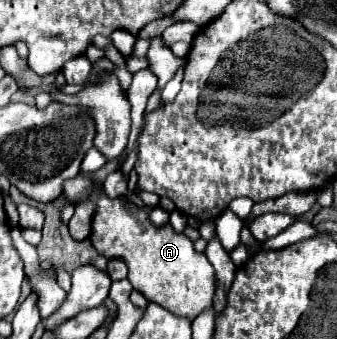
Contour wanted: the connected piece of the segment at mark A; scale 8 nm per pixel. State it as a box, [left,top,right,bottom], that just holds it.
[61,172,215,320]

